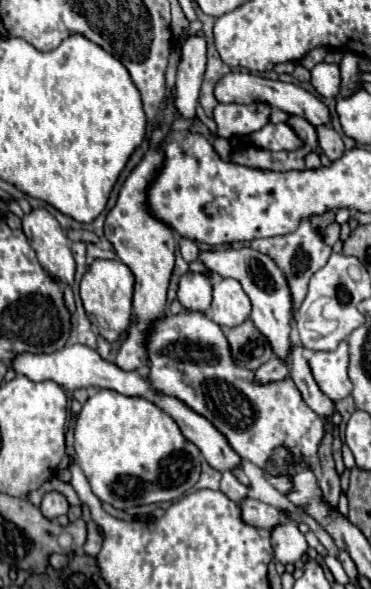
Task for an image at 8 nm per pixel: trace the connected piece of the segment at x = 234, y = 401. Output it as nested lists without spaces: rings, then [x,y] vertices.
[[[166,314],[156,320],[148,334],[148,356],[152,386],[162,394],[180,398],[208,418],[228,438],[240,458],[266,468],[272,450],[276,446],[288,446],[300,462],[316,468],[316,446],[324,436],[324,430],[320,430],[324,422],[304,406],[292,380],[256,386],[254,372],[238,368],[232,362],[226,336],[206,314]]]

